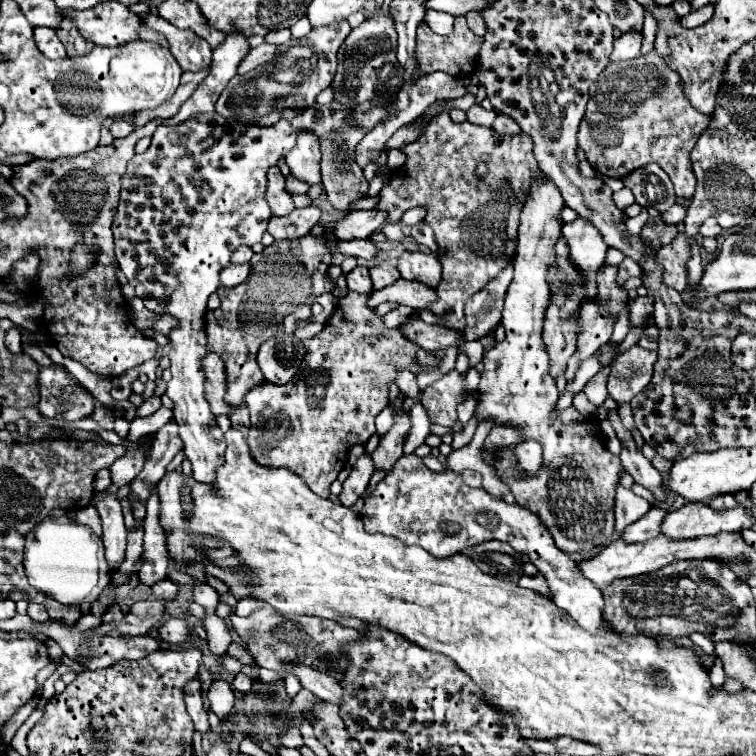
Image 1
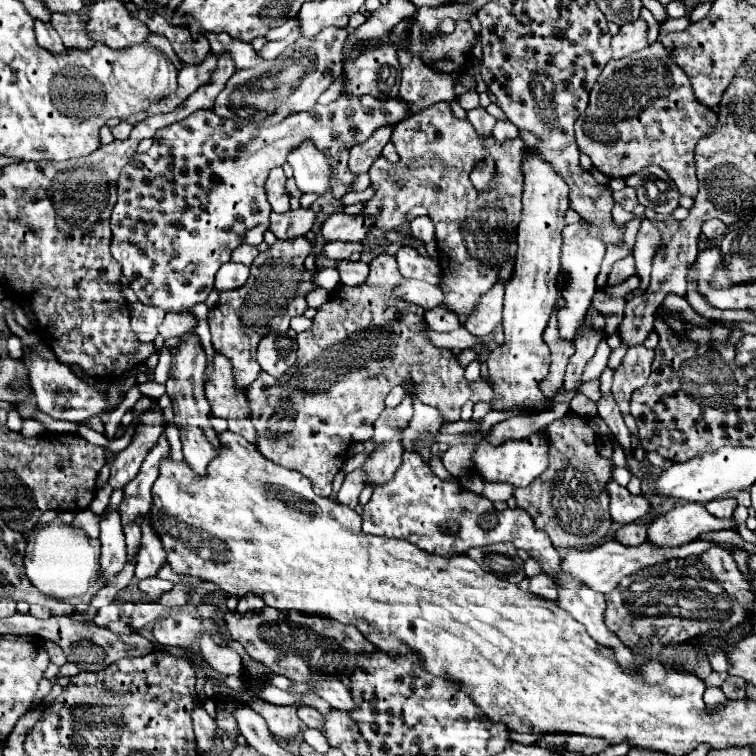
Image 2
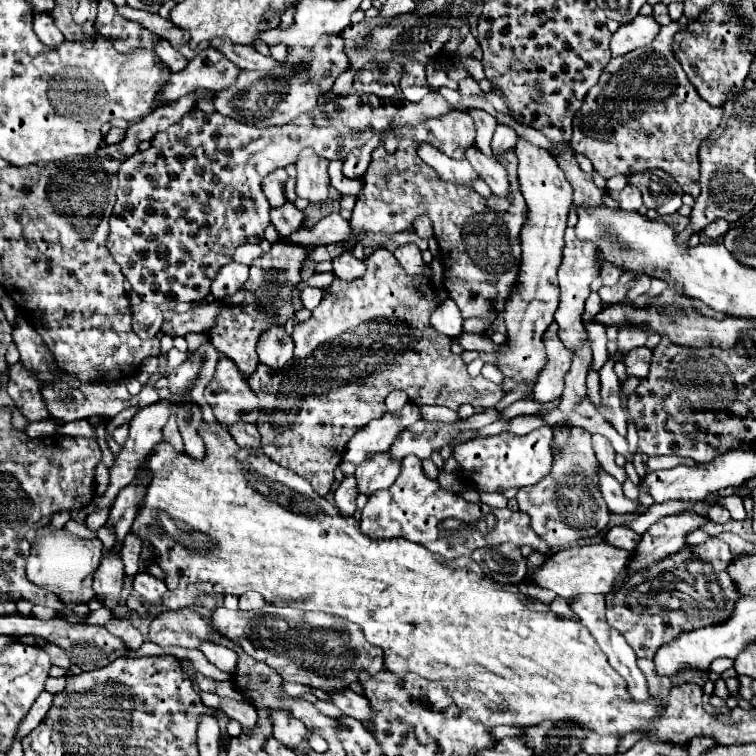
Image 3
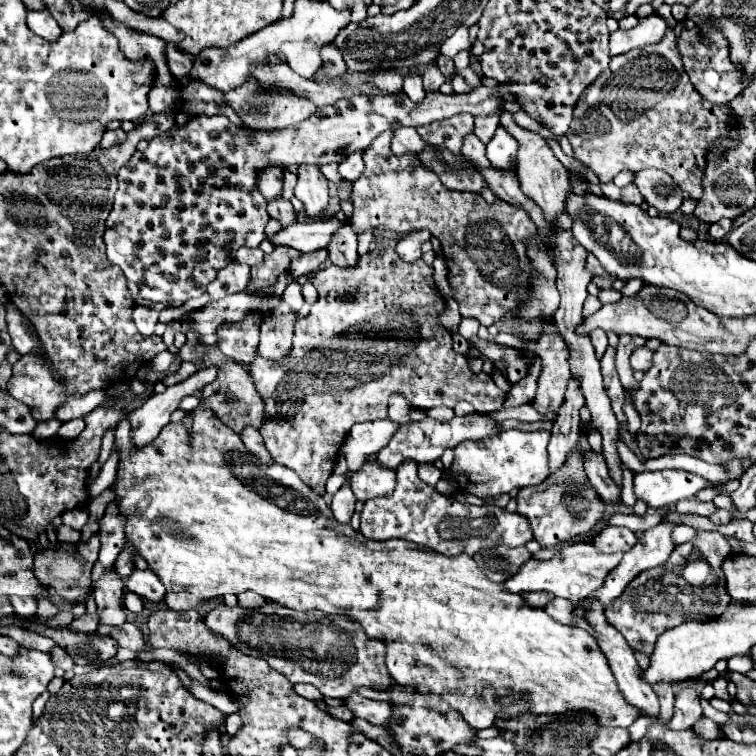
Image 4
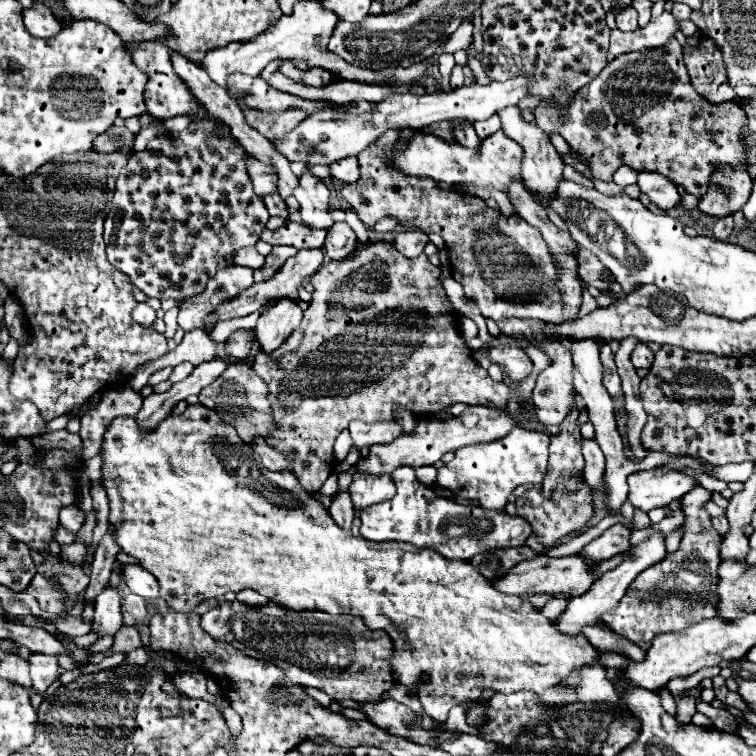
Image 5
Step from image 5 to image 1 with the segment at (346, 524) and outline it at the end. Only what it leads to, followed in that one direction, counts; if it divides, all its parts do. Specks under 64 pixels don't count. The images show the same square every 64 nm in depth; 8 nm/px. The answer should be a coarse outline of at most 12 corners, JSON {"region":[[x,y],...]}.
{"region":[[370,456],[358,458],[344,488],[340,504],[354,506],[364,494],[370,476]]}

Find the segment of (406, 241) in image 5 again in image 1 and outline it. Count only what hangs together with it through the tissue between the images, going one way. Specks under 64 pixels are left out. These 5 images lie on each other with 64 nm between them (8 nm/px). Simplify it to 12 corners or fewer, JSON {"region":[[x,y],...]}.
{"region":[[404,252],[398,272],[404,280],[438,286],[442,270],[434,254]]}

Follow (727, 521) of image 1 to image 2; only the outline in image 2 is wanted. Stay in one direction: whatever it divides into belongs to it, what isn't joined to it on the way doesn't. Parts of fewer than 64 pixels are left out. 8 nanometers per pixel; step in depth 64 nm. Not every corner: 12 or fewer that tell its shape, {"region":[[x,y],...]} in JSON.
{"region":[[678,504],[648,526],[646,542],[678,548],[700,532],[736,528],[702,504]]}

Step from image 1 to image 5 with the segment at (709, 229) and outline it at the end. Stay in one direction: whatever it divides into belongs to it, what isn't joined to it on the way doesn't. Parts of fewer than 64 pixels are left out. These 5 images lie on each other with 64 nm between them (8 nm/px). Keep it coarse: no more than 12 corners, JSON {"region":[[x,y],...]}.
{"region":[[720,218],[714,226],[714,238],[728,240],[734,232],[734,218]]}

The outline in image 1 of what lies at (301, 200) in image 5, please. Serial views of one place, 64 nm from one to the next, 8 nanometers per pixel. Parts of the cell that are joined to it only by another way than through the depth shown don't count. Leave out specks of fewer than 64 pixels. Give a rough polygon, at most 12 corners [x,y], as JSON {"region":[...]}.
{"region":[[300,134],[286,154],[294,178],[308,186],[322,182],[316,134]]}

